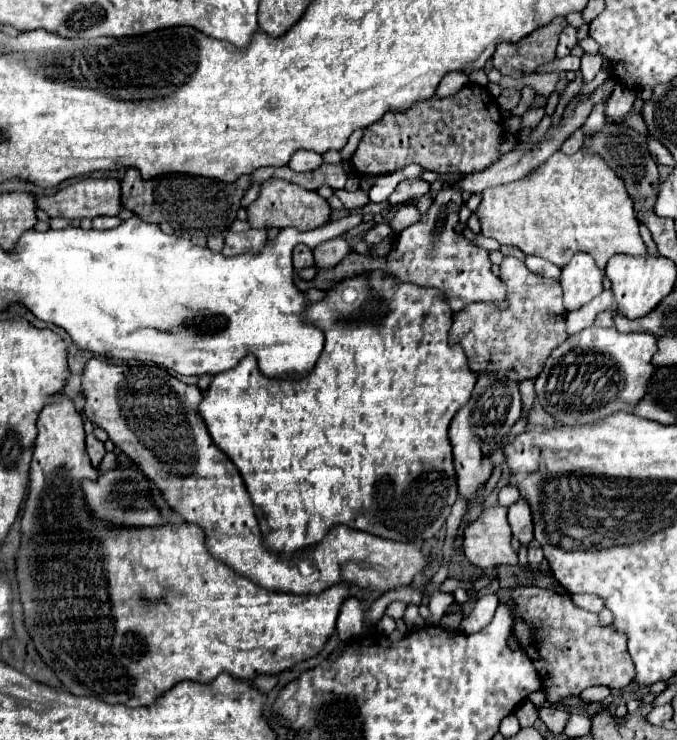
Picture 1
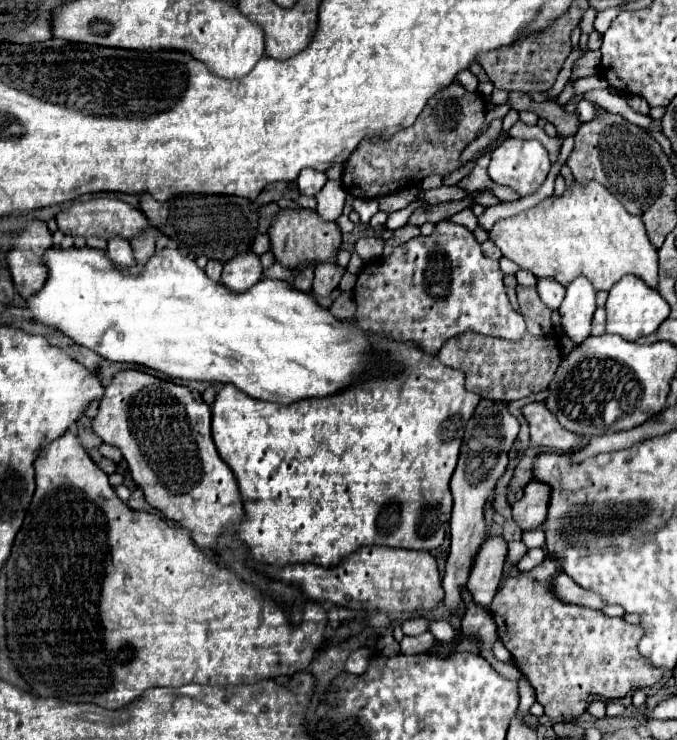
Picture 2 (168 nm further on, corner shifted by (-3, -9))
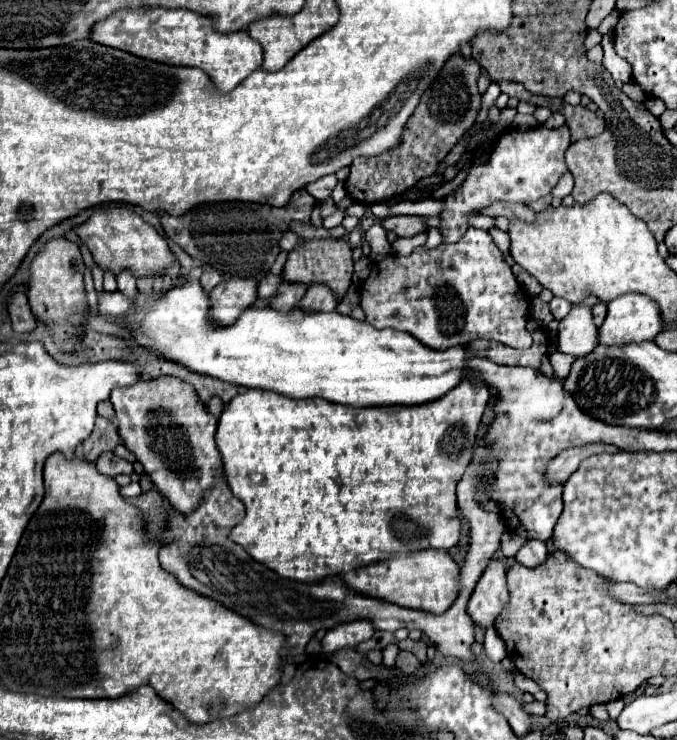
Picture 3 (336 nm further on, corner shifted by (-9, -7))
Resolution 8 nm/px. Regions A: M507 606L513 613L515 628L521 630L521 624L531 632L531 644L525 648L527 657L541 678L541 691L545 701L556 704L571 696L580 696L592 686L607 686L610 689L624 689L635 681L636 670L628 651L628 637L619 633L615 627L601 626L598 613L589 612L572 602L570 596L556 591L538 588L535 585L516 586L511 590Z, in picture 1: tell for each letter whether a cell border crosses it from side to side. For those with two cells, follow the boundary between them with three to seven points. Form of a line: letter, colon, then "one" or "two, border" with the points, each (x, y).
A: one

